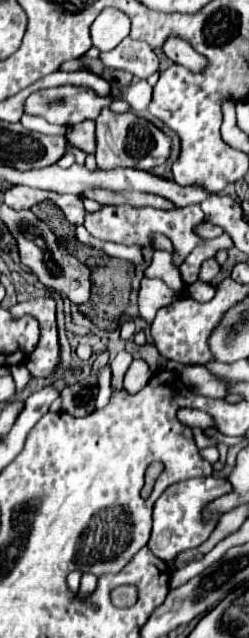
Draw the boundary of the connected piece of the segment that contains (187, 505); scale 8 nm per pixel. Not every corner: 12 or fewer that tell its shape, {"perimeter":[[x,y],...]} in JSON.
{"perimeter":[[225,477],[179,481],[153,509],[151,551],[169,563],[219,523],[203,509]]}

